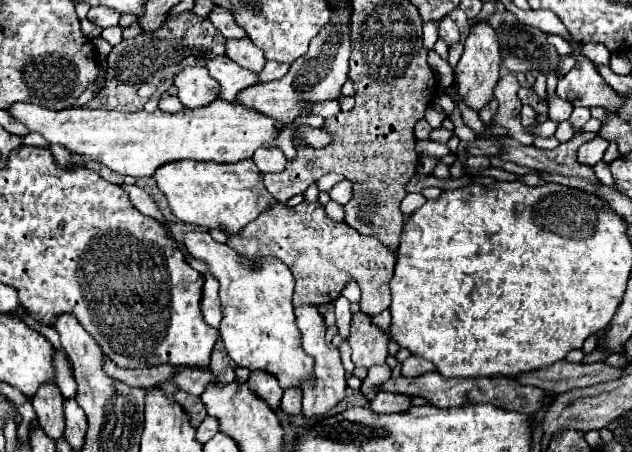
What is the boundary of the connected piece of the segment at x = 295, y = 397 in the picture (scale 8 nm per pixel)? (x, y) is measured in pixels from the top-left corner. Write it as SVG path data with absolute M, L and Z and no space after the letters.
M284 389L280 407L288 415L298 415L302 411L302 389Z

